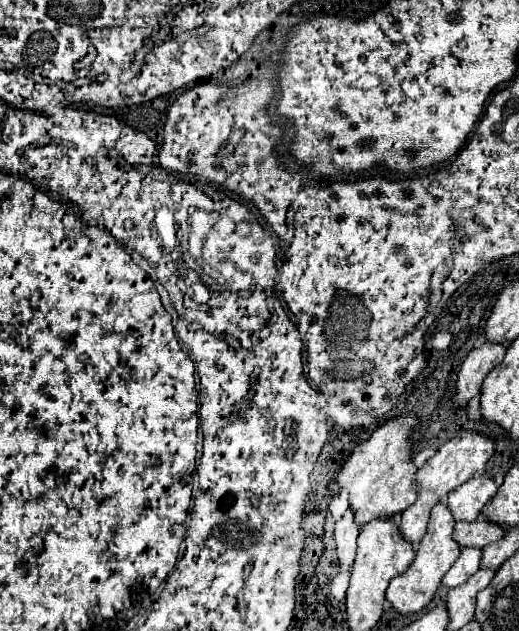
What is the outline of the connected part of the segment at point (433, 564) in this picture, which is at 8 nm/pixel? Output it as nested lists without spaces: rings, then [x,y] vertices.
[[[437,503],[431,511],[427,533],[421,539],[419,549],[415,553],[415,561],[407,567],[405,573],[393,577],[391,583],[389,583],[387,599],[399,613],[417,613],[417,611],[421,611],[433,599],[433,595],[435,595],[435,591],[441,583],[441,577],[447,573],[447,569],[459,557],[461,545],[457,545],[457,541],[453,541],[453,525],[455,525],[455,519],[453,519],[449,507],[445,503]]]

